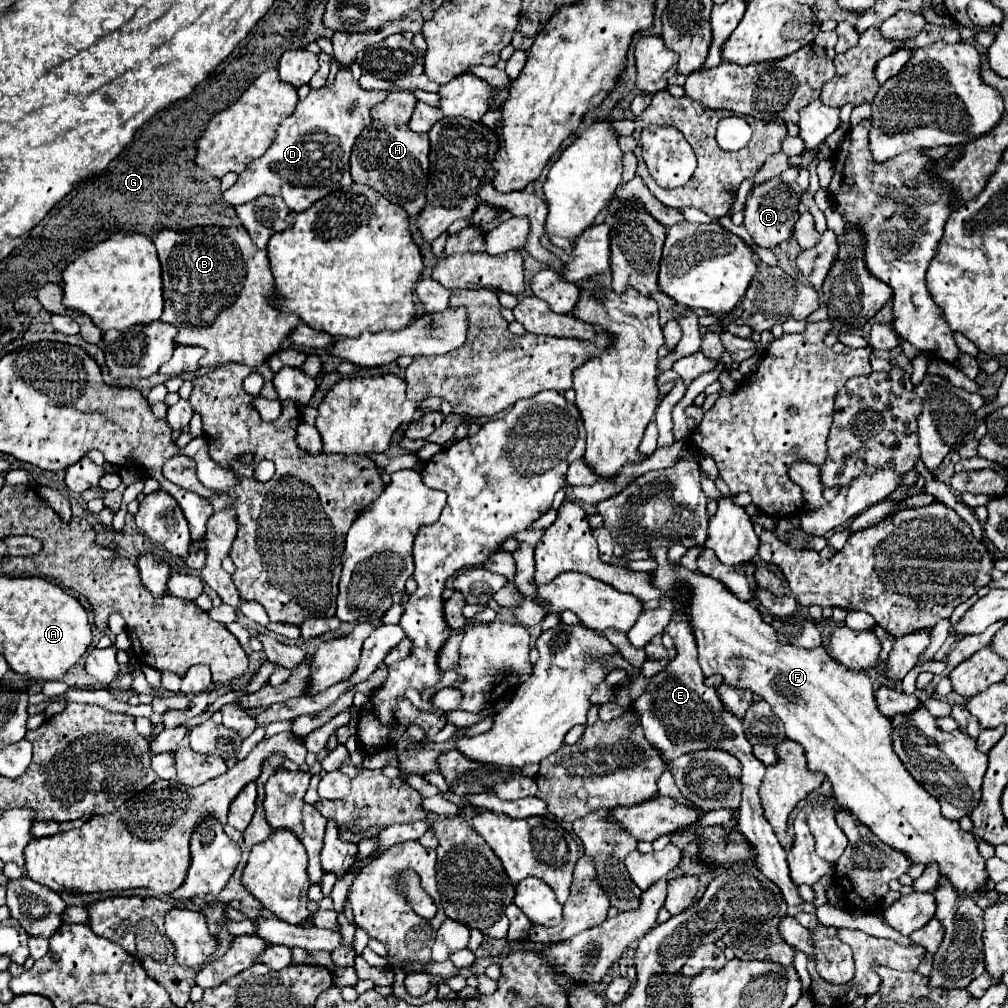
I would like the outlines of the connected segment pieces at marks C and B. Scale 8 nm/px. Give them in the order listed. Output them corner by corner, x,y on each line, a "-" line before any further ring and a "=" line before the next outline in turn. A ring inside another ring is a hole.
775,179
765,181
761,185
755,185
747,195
743,225
759,247
777,247
781,241
789,239
793,233
793,225
799,217
801,197
791,189
779,189
777,185
779,185
779,181
775,181
=
197,227
197,229
187,229
185,233
181,231
171,231
171,229
163,229
157,237
153,237
153,243
157,247
159,253
159,261
161,261
161,269
163,269
163,289
165,289
165,313
161,315
163,321
171,321
177,327
177,343
179,345
197,345
207,349
205,357
201,359
201,365
225,365
225,363
241,363
241,365
249,365
249,367
257,367
261,363
267,363
269,357
273,357
277,351
281,351
283,343
291,337
291,333
295,331
295,327
299,325
299,315
293,313
283,313
281,309
277,309
275,303
275,281
273,275
269,271
269,259
267,259
267,251
261,251
253,245
251,237
245,233
245,229
217,229
217,227

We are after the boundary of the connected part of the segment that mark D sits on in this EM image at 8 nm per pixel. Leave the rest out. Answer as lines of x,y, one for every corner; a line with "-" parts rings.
341,69
331,87
313,89
305,99
299,99
297,109
279,125
271,147
261,159
247,165
237,183
223,193
223,199
231,205
241,205
259,195
277,195
299,213
331,191
351,185
351,149
365,125
371,123
371,109
385,97
387,91
365,91
353,81
349,69

